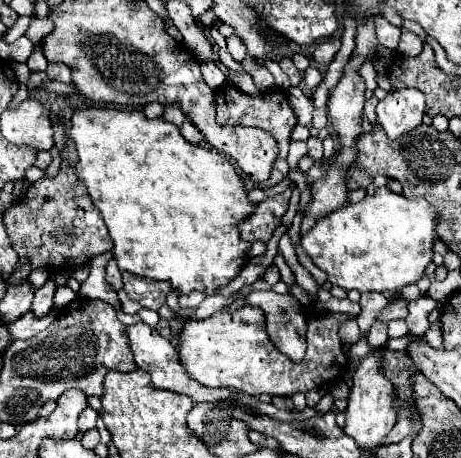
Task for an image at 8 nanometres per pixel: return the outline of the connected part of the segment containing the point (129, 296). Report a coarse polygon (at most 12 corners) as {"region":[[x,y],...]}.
{"region":[[123,273],[123,313],[159,311],[173,291],[167,281]]}

